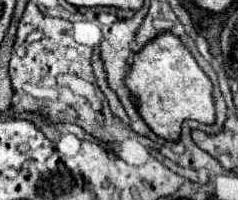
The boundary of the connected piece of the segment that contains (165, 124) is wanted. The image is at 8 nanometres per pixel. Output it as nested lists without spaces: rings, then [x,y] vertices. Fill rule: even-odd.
[[[171,32],[163,34],[163,38],[155,38],[155,42],[147,42],[143,50],[133,54],[125,86],[133,96],[137,112],[159,138],[179,140],[181,122],[187,118],[201,124],[211,124],[215,120],[211,82],[197,66],[191,52]]]

